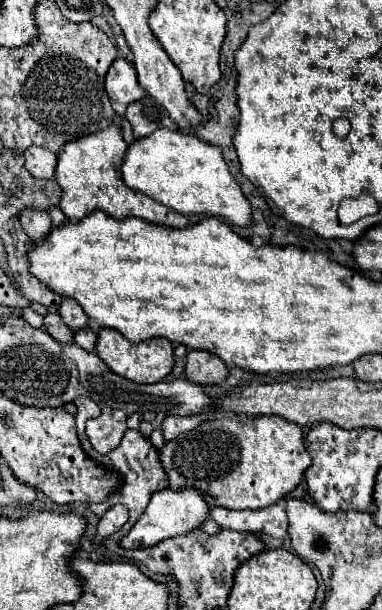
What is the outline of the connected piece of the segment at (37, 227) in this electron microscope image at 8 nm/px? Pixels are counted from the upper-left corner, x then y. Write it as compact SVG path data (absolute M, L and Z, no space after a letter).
M23 210L21 226L27 232L27 236L33 238L33 242L43 242L49 236L49 232L53 230L49 214L47 212L35 212L35 210Z

